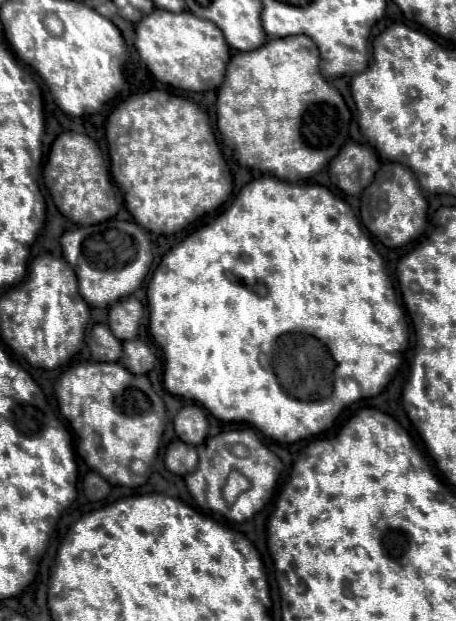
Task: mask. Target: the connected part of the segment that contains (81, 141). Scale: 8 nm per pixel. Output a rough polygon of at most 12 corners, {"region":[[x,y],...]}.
{"region":[[86,135],[56,137],[44,183],[78,225],[118,213],[102,151]]}

